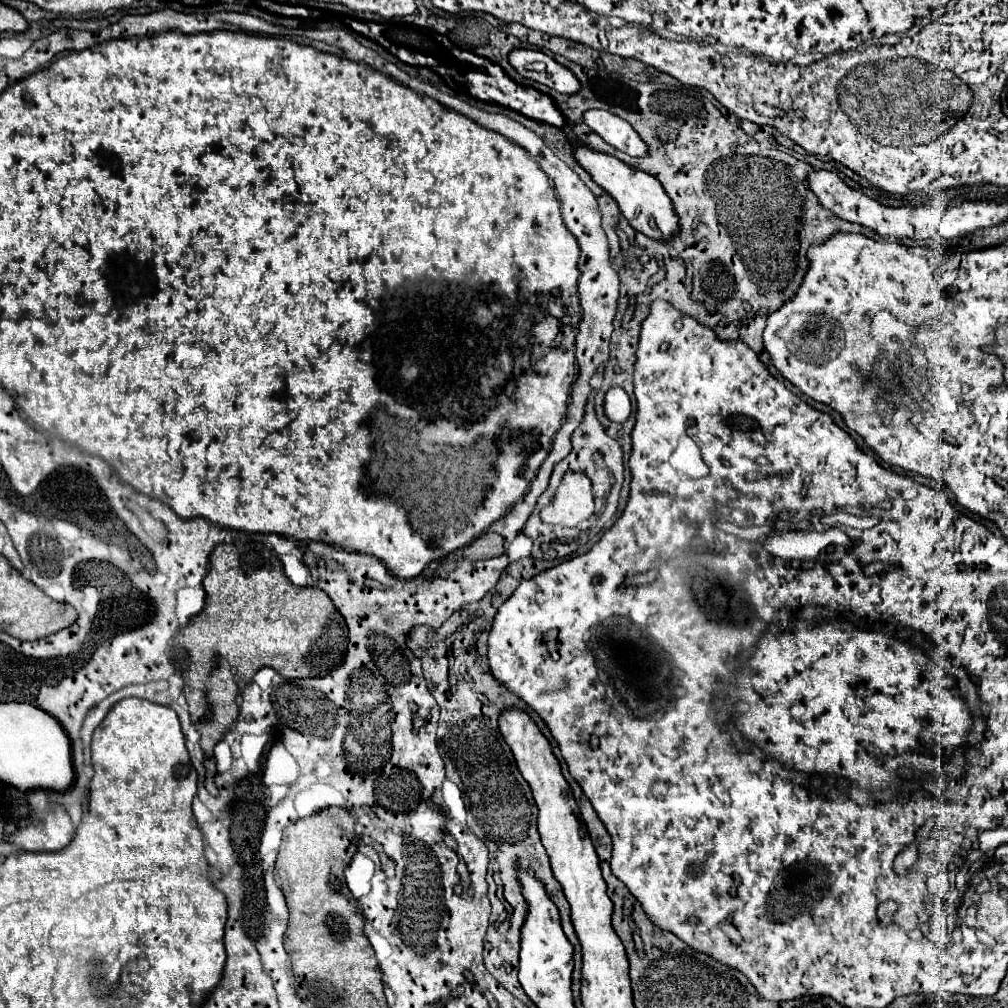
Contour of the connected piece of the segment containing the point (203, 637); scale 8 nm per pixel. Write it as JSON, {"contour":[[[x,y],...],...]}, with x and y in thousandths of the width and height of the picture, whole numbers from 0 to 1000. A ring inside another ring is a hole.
{"contour":[[[245,537],[245,539],[217,539],[209,549],[209,564],[201,574],[203,582],[203,602],[197,610],[189,612],[184,622],[180,622],[178,630],[172,634],[172,652],[178,670],[184,676],[184,693],[188,697],[188,707],[191,721],[197,725],[197,739],[203,747],[203,783],[207,787],[213,785],[213,757],[211,757],[211,741],[221,731],[221,727],[235,713],[235,689],[241,686],[243,678],[259,662],[271,662],[283,674],[293,672],[314,672],[322,670],[330,662],[336,662],[334,654],[340,656],[344,644],[344,620],[338,608],[332,604],[326,590],[322,590],[316,582],[295,582],[291,580],[283,568],[277,553],[265,545],[261,539]],[[217,604],[223,608],[223,616],[217,616]],[[225,658],[227,672],[211,672],[211,664]]]}

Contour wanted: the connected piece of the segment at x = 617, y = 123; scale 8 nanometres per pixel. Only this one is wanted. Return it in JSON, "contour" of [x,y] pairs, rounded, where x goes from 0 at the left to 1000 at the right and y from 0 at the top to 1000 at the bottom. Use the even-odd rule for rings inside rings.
{"contour":[[[586,108],[578,114],[578,118],[606,146],[610,146],[626,156],[640,156],[640,152],[642,152],[640,140],[636,140],[632,130],[624,122],[620,122],[616,116],[604,112],[604,110],[598,110],[598,108]]]}

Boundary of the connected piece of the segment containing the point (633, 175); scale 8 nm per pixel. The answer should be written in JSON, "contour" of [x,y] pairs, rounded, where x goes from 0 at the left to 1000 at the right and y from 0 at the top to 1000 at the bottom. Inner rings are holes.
{"contour":[[[574,144],[570,148],[570,156],[578,164],[578,168],[588,176],[588,180],[592,184],[596,184],[612,199],[616,211],[620,213],[620,217],[624,219],[624,223],[628,227],[640,231],[642,235],[646,235],[650,239],[664,239],[668,233],[672,233],[672,229],[676,227],[674,215],[672,215],[668,201],[664,199],[658,184],[648,174],[638,172],[630,166],[624,166],[606,154],[590,152],[578,144]]]}

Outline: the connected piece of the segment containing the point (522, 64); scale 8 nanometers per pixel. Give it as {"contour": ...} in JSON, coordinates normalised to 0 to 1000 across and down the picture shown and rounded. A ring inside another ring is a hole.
{"contour":[[[511,49],[505,53],[505,63],[517,76],[539,82],[559,94],[566,94],[576,88],[576,82],[563,66],[555,64],[551,59],[537,51]]]}

